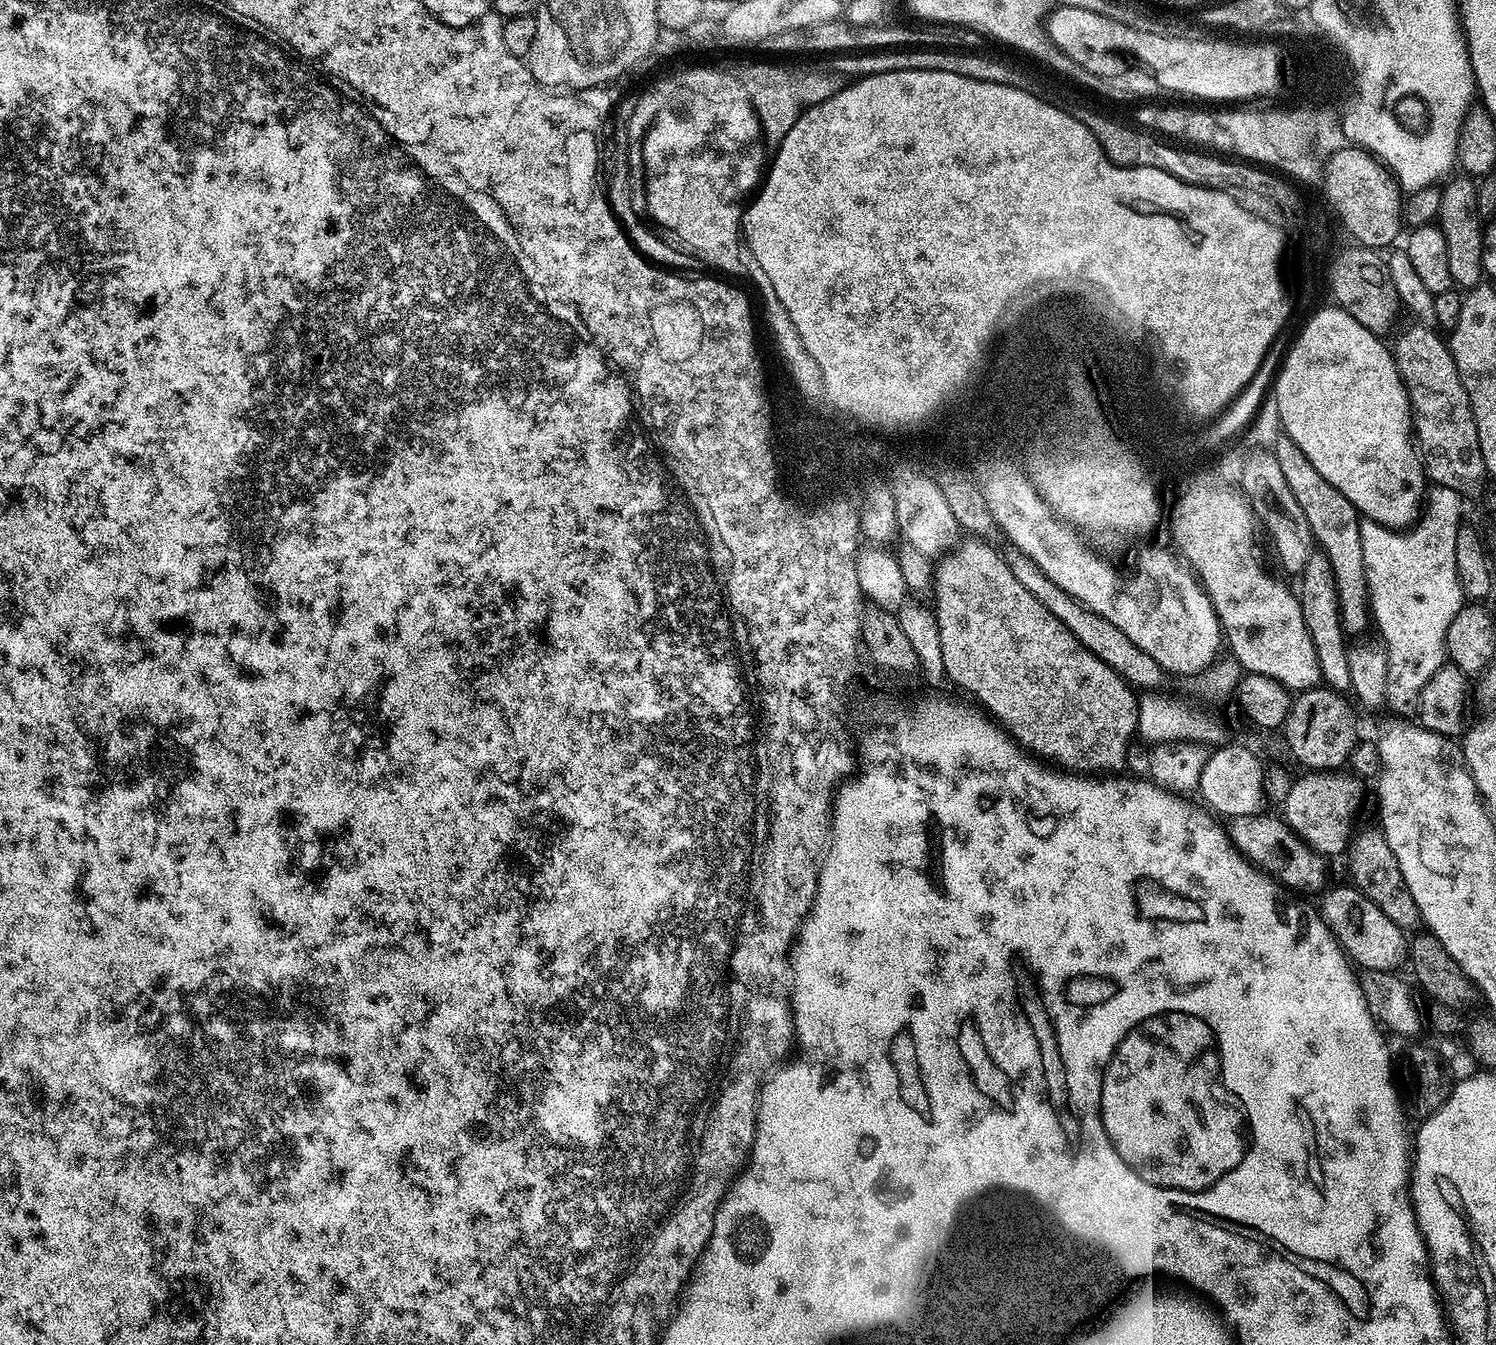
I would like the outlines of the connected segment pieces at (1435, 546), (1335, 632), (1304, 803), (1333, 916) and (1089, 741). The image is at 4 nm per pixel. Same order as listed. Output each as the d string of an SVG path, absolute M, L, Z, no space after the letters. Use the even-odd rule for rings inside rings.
M1437 483L1435 486L1427 489L1426 503L1423 505L1422 515L1407 530L1393 530L1391 527L1385 527L1380 524L1377 520L1369 520L1367 518L1361 519L1360 522L1360 529L1362 530L1362 558L1366 562L1366 578L1368 579L1370 616L1374 621L1375 627L1377 624L1380 627L1381 634L1384 635L1384 642L1382 644L1388 656L1390 704L1391 707L1396 707L1400 712L1406 711L1407 708L1409 711L1415 705L1416 701L1420 698L1422 686L1440 669L1441 664L1445 663L1444 639L1446 638L1446 630L1450 630L1450 622L1454 622L1458 610L1464 607L1466 603L1460 589L1460 583L1458 582L1458 566L1454 562L1454 546L1458 542L1458 530L1462 526L1463 520L1460 519L1464 516L1464 504L1466 504L1465 497L1461 496L1453 485Z
M1313 554L1300 572L1298 581L1300 581L1298 595L1302 606L1302 622L1306 622L1306 630L1310 630L1310 642L1314 642L1314 654L1318 654L1321 681L1338 693L1347 693L1352 686L1350 647L1340 621L1340 603L1334 586L1334 570L1330 570L1330 562L1324 555Z
M1312 770L1304 775L1308 776L1293 779L1290 794L1286 794L1282 805L1282 818L1318 855L1339 857L1348 846L1352 815L1360 804L1361 781L1336 770Z
M1347 883L1332 888L1318 903L1318 911L1324 925L1332 932L1333 938L1344 949L1344 955L1353 965L1374 970L1396 970L1406 960L1406 932L1390 920L1355 886ZM1348 887L1348 888L1347 888ZM1405 936L1405 940L1404 940Z
M968 538L951 553L950 558L944 558L935 565L935 603L934 615L936 618L938 637L941 639L942 663L945 673L953 685L960 687L962 691L969 692L975 703L995 723L999 724L1025 753L1055 766L1069 774L1116 774L1125 767L1127 762L1127 748L1134 743L1137 735L1139 699L1132 685L1110 668L1106 662L1102 662L1086 648L1070 632L1062 622L1058 620L1037 598L1034 598L1026 587L1022 586L1018 579L1014 578L1007 559L1000 557L994 549L980 538Z

